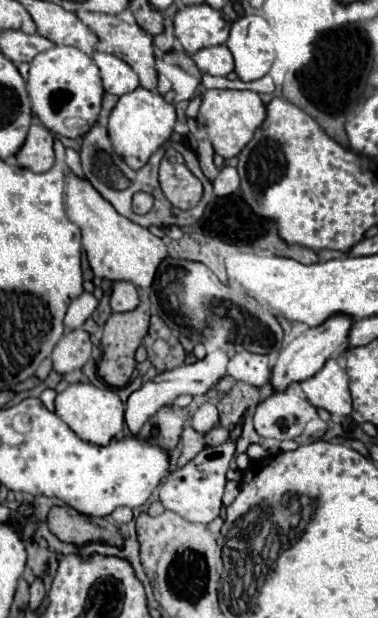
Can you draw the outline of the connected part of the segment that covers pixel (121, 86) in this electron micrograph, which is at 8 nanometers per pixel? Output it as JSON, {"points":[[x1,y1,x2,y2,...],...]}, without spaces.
{"points":[[94,52,92,60,100,68,104,90,116,96,124,96,126,92,134,92,140,86,136,72,120,58,104,52]]}

